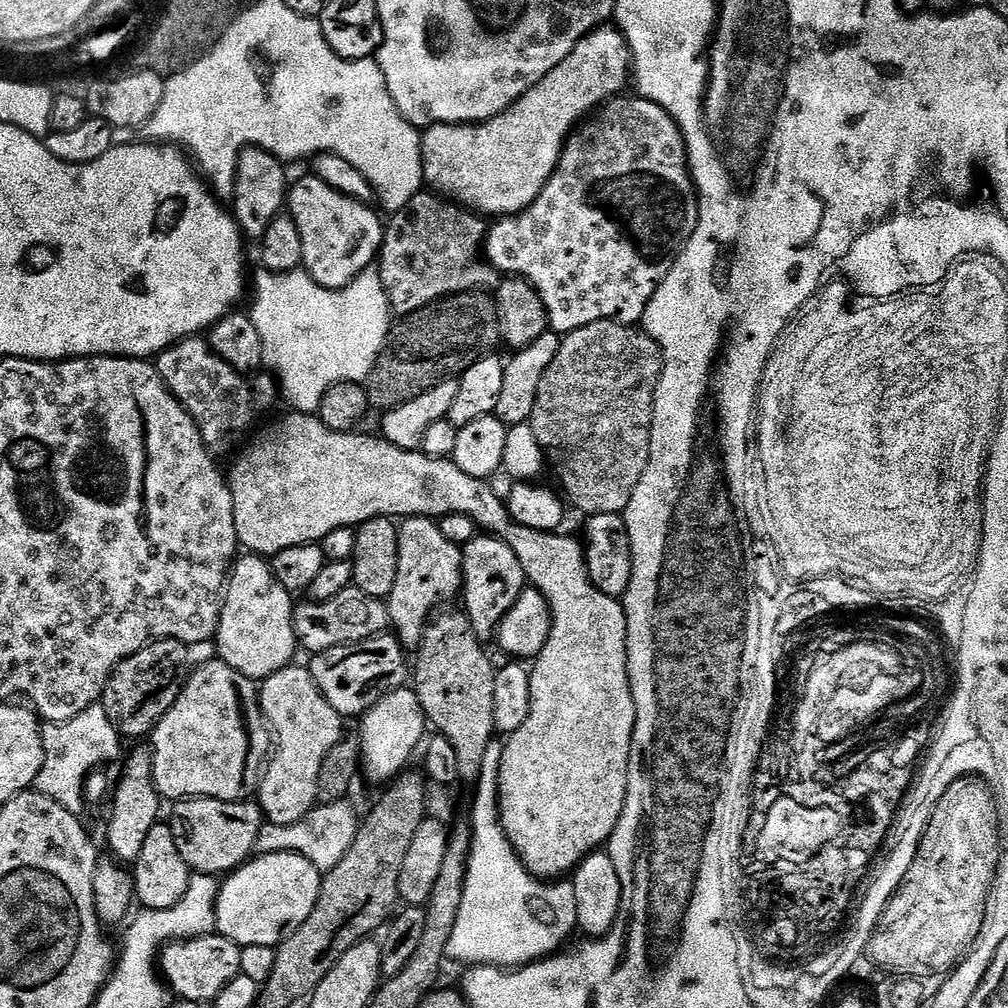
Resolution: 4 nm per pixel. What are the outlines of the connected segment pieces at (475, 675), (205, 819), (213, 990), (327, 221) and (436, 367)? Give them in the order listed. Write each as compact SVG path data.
M440 610L435 613L429 619L425 629L424 636L419 642L418 647L415 649L414 655L416 655L416 668L414 664L414 676L416 672L416 684L414 683L414 691L418 698L418 702L422 706L427 723L432 724L437 733L446 738L446 742L450 742L450 746L454 746L454 754L458 754L458 770L460 771L460 780L466 782L475 782L480 779L480 771L482 768L482 762L486 756L486 750L489 745L494 742L494 733L496 727L494 726L494 678L496 677L496 668L490 657L484 653L485 645L476 636L476 632L472 629L472 624L469 622L467 615L463 611L457 610L457 612L444 612L448 610Z
M189 798L173 803L170 823L178 854L196 874L231 874L253 855L266 817L259 803L247 800Z
M219 934L194 936L190 940L169 943L159 953L158 968L167 987L175 995L177 992L182 999L193 1000L196 1004L202 1003L203 1000L212 1002L222 990L222 986L230 982L230 978L240 975L240 950L239 944L230 942Z
M305 174L288 189L286 201L294 226L302 234L303 271L323 288L345 288L347 284L369 271L380 255L385 225L365 201L355 200L319 180Z
M480 290L458 292L445 296L415 312L407 313L400 321L391 325L388 338L394 338L406 352L404 358L422 358L422 380L428 380L431 388L449 379L453 374L465 372L474 362L478 362L485 354L497 351L500 339L500 319L496 313L496 305L491 295Z

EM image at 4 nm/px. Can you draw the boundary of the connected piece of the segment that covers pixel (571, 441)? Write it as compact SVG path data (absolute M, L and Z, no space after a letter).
M599 320L567 333L561 339L558 354L554 354L554 362L546 366L530 423L547 463L564 487L566 500L568 495L567 503L584 512L585 517L620 514L628 507L650 462L652 411L663 369L664 353L655 338L643 327L620 324L616 320Z

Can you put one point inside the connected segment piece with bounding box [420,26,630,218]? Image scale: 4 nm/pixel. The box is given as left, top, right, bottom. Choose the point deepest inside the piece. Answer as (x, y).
(499, 166)

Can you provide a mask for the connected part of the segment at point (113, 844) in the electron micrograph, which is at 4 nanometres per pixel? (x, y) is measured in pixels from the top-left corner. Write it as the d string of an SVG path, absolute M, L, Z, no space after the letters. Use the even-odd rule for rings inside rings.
M151 747L136 748L129 754L120 781L117 784L115 781L114 791L110 796L111 800L112 813L108 816L108 848L113 853L109 853L117 861L134 862L138 858L138 854L142 854L146 834L150 834L150 830L161 819L160 804L162 805L162 797L156 791L152 781Z

